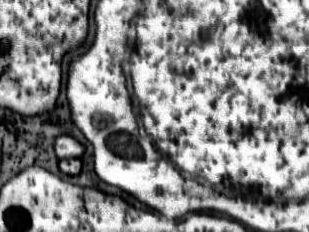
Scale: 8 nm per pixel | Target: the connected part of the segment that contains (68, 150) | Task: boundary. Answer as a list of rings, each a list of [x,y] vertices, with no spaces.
[[[59,136],[55,142],[55,154],[57,158],[81,158],[85,154],[85,146],[71,136]]]

